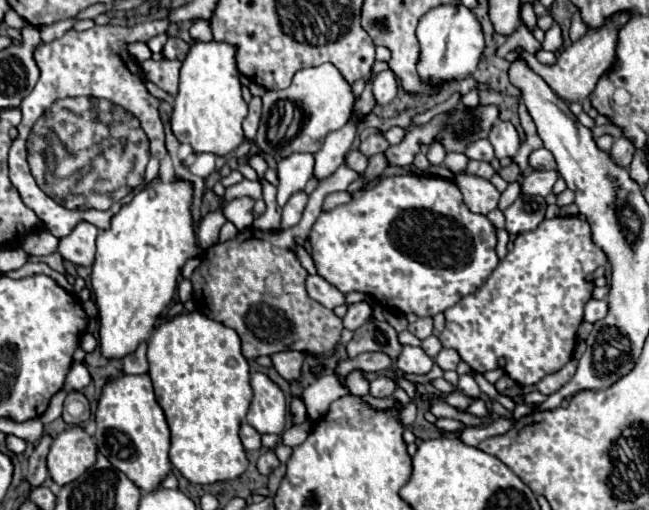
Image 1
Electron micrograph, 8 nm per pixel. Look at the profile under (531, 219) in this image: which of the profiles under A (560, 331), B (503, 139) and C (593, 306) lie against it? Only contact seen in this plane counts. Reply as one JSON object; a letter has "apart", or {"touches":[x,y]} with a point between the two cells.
{"A":{"touches":[533,229]},"B":"apart","C":"apart"}

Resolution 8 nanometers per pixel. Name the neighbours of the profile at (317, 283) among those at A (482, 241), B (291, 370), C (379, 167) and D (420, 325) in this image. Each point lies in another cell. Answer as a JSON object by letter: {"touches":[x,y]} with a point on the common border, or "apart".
{"A":{"touches":[331,284]},"B":"apart","C":"apart","D":"apart"}

